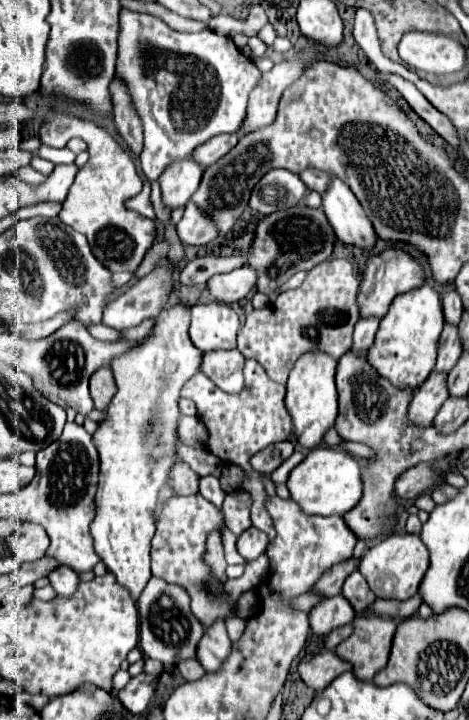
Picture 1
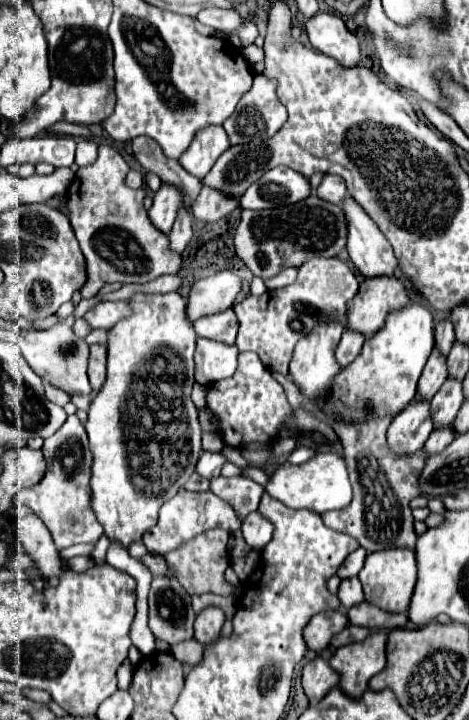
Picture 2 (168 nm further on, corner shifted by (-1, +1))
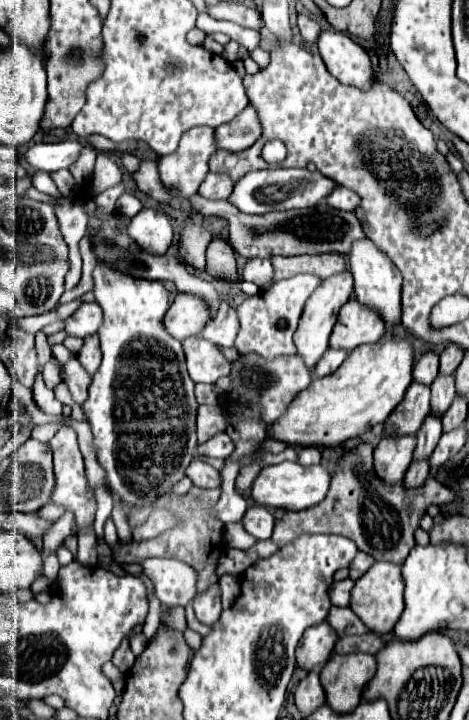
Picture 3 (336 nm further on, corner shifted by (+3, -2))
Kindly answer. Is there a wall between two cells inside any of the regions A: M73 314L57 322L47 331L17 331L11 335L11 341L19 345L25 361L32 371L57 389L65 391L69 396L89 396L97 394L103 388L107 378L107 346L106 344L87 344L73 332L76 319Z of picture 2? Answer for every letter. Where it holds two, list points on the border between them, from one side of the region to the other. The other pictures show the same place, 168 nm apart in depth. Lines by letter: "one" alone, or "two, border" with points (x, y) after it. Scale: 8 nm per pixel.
A: two, border (90, 346), (87, 377), (92, 393)

